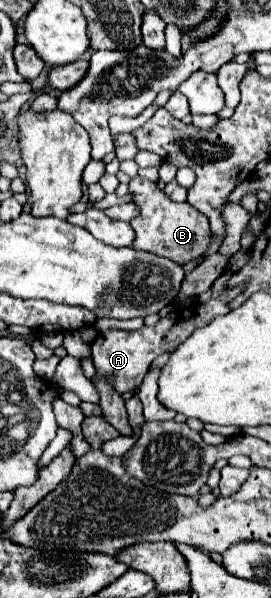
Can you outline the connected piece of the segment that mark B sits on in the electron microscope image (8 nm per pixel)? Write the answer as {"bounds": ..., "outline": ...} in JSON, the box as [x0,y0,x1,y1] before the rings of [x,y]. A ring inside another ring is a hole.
{"bounds":[129,176,213,266],"outline":[[[135,176],[129,182],[129,194],[135,196],[133,202],[139,206],[139,216],[135,216],[129,222],[131,228],[135,230],[135,240],[133,240],[131,248],[169,258],[181,266],[185,262],[203,258],[209,244],[213,242],[207,216],[203,216],[188,202],[173,202],[155,182],[141,178],[141,176]]]}

